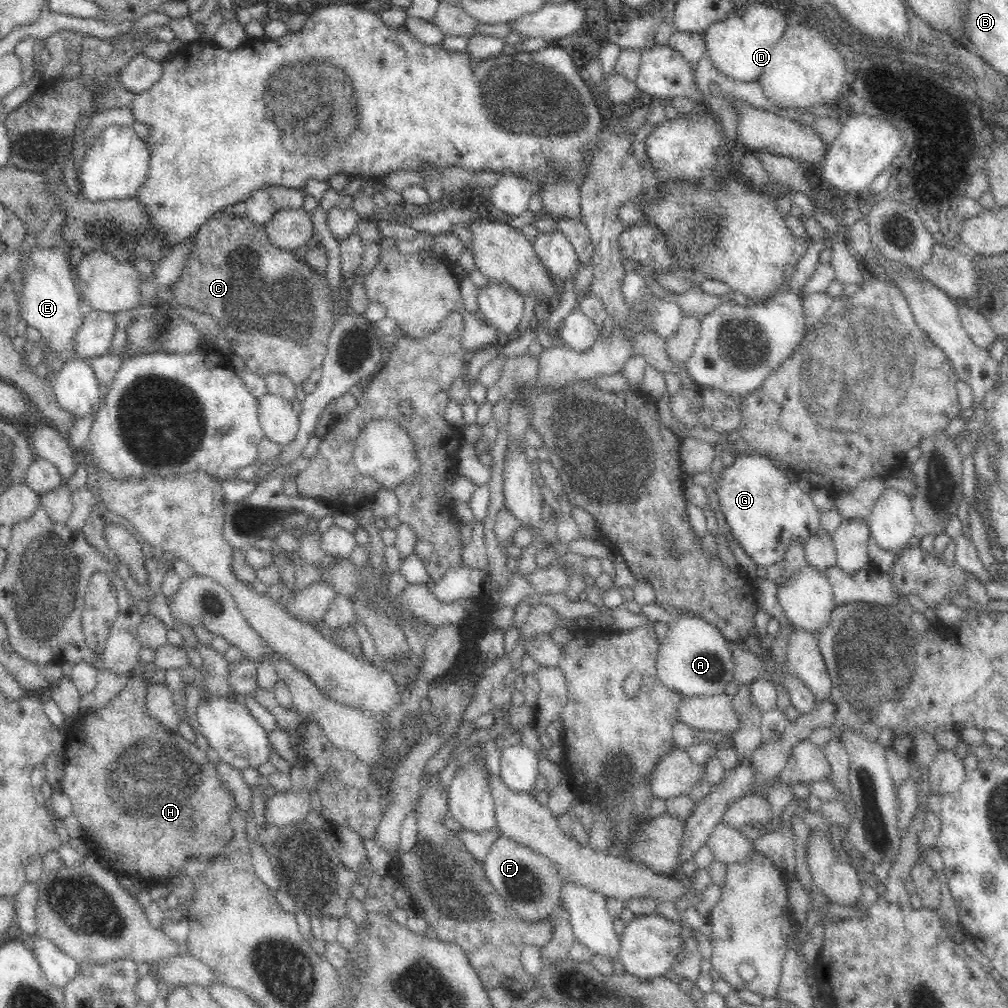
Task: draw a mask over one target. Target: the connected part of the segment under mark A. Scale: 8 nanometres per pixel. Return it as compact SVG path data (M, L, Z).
M674 614L671 624L667 626L668 631L666 631L664 638L658 642L656 658L654 658L658 680L670 691L676 691L689 697L724 692L726 685L733 682L734 667L732 666L734 663L732 663L732 653L726 645L726 639L719 629L693 614Z

